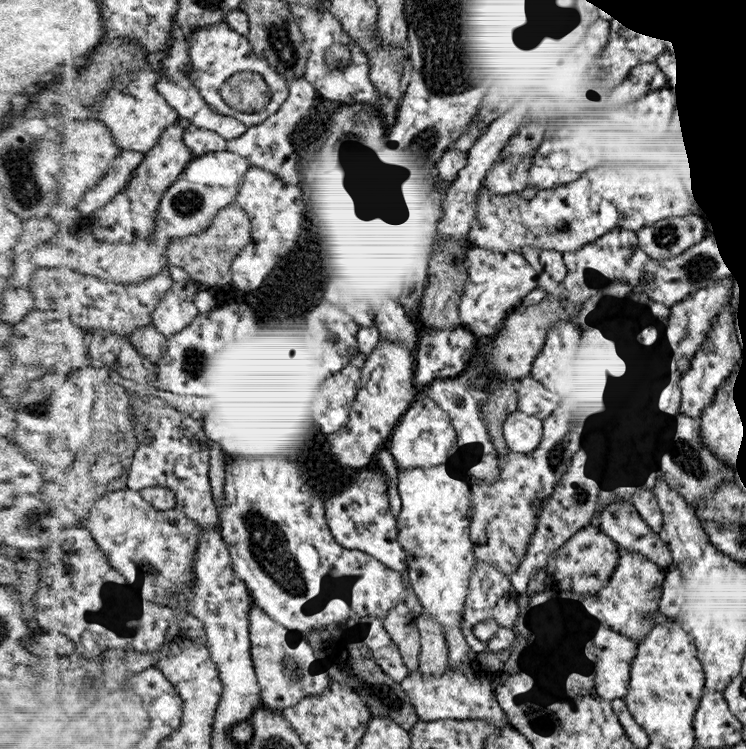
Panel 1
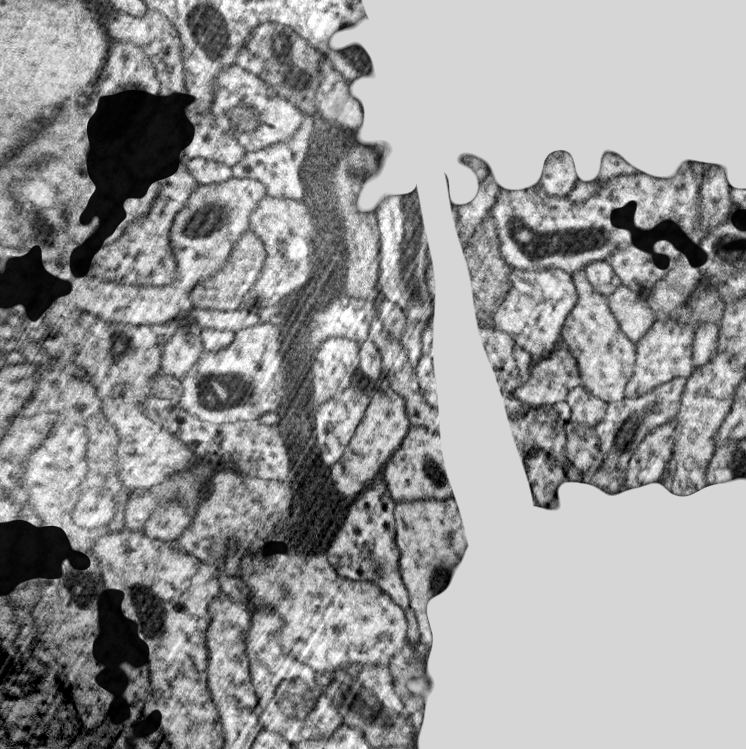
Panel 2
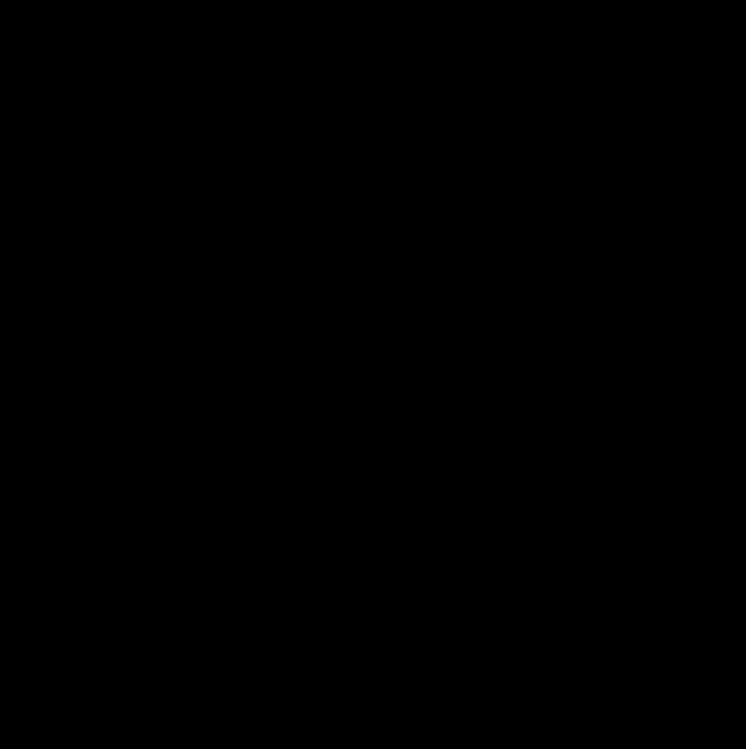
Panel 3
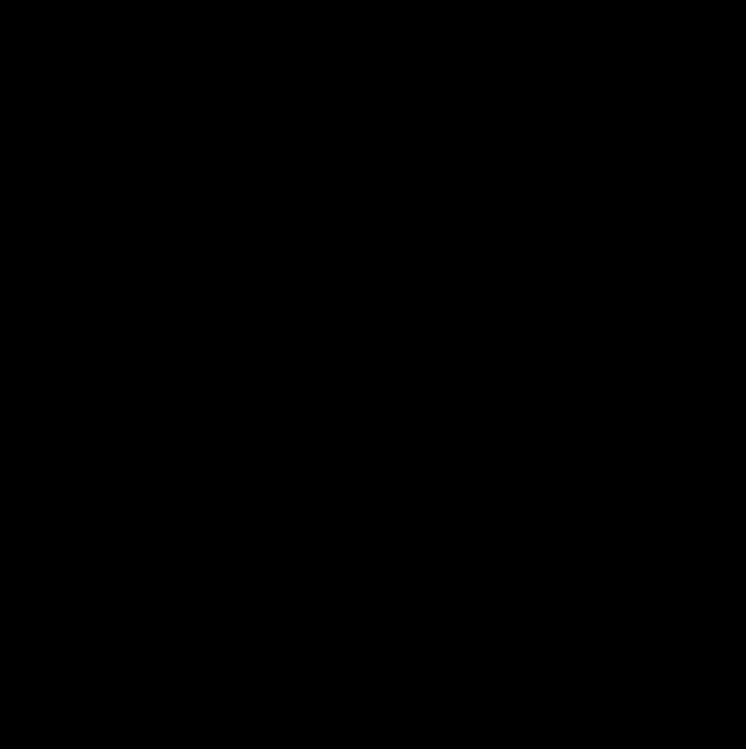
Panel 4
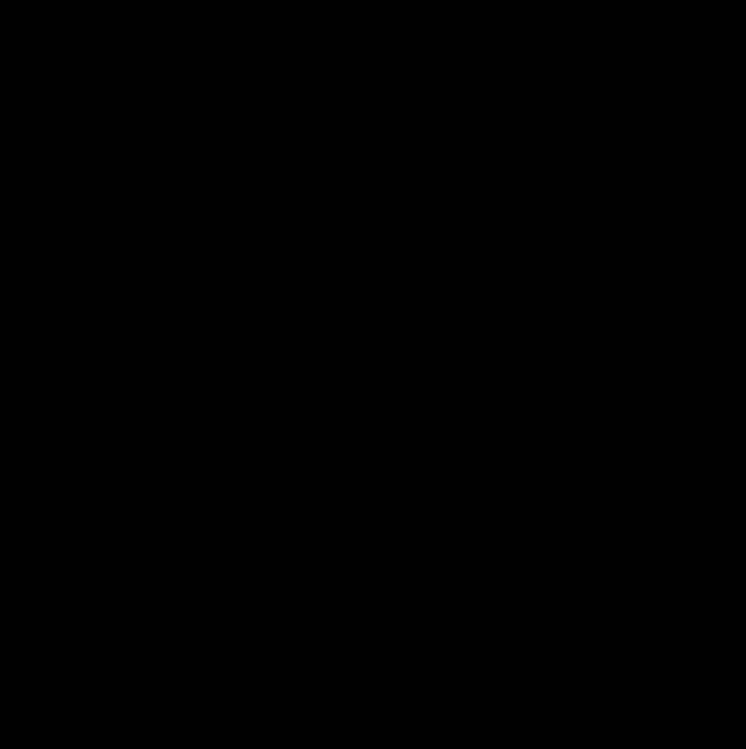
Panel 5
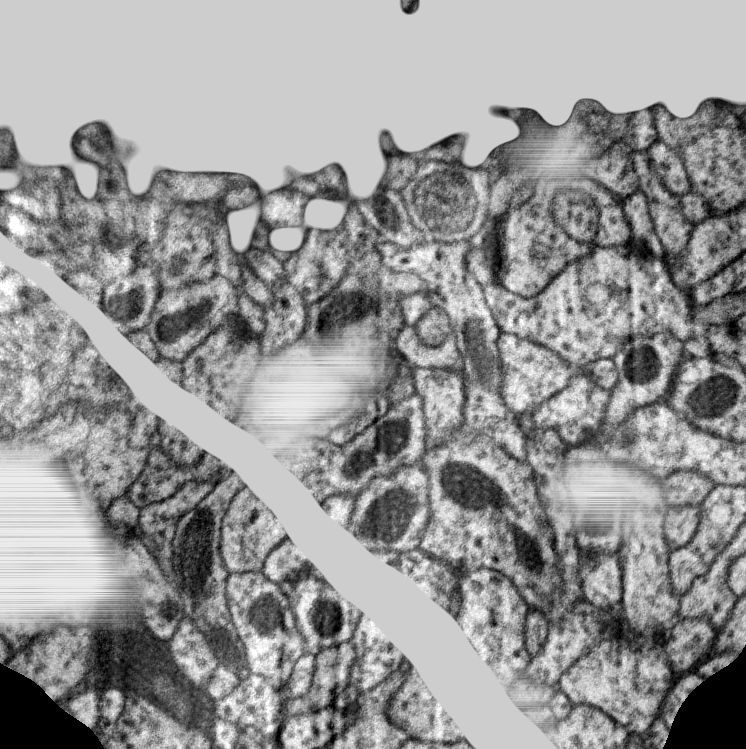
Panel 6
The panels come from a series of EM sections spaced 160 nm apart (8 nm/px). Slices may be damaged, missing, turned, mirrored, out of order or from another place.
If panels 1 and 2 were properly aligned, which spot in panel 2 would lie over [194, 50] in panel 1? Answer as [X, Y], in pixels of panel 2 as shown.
[201, 80]

